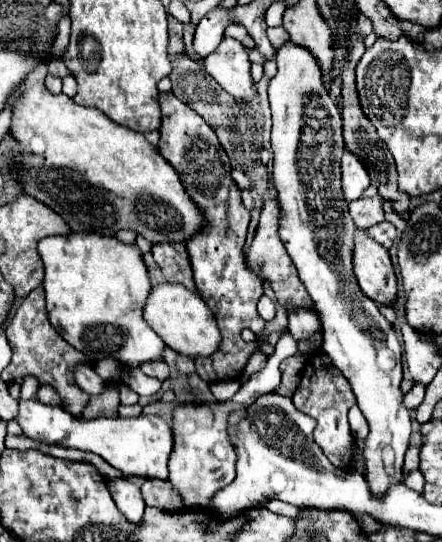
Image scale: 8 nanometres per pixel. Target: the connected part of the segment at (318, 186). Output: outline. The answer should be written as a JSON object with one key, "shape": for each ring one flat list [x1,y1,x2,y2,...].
{"shape":[[288,41,286,45,282,45,282,47,278,49,278,53,276,53,276,63,278,63,278,73,276,73,276,77,274,77,274,79,270,81,270,85,268,85,268,95,270,95,270,109,272,109,272,121,274,121,274,125,272,125,272,153,274,153,274,159,272,159,272,163,274,163,272,179,274,179,274,187,276,187,276,191,278,191,276,201,278,201,278,207,280,207,280,229,278,229,278,233,280,233,280,239,282,239,286,251,290,253,290,257,292,257,296,269,298,269,298,275,300,275,302,285,306,287,310,299,314,301,314,311,316,311,316,315,318,315,320,321,322,321,322,335,324,335,324,339,322,339,322,349,330,355,332,363,334,363,334,365,342,371,342,375,348,379,348,383,350,383,350,387,352,387,352,391,354,391,354,395,356,395,356,399,358,399,358,407,360,407,362,415,366,417,366,421,368,421,368,425,370,425,370,433,368,433,368,437,366,437,366,441,364,441,364,451,362,451,362,457,364,457,364,477,366,477,366,483,368,483,368,487,370,487,370,493,372,493,374,497,376,497,376,495,386,495,386,491,388,491,392,485,396,485,396,483,402,481,404,453,406,453,406,449,408,449,410,421,412,421,412,417,410,417,410,413,406,411,406,407,402,407,402,395,404,395,404,393,400,391,400,381,402,381,402,363,400,363,400,355,402,355,402,349,400,349,400,343,398,343,398,339,396,339,396,333,394,333,392,325,384,319,384,315,380,313,378,305,362,293,362,289,358,287,358,281,356,281,356,277,354,277,352,255,354,255,354,231,356,231,356,225,354,225,354,221,350,219,348,203,346,203,346,199,344,199,344,195,342,195,340,159,342,159,342,153,344,153,344,139,342,139,342,119,340,119,340,113,338,113,338,109,336,109,336,103,334,103,334,101,330,99,330,95,324,91,324,87,322,87,322,73,318,73,318,63,316,63,316,59,314,59,304,47,298,47,298,45,294,45,292,41]]}

